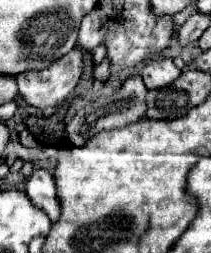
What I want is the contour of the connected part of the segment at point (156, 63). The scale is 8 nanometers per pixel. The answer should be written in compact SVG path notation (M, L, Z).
M170 58L164 60L150 60L144 68L142 68L142 80L146 84L148 90L158 90L158 88L168 88L170 84L174 84L174 80L180 76L182 72L174 66L174 62Z

